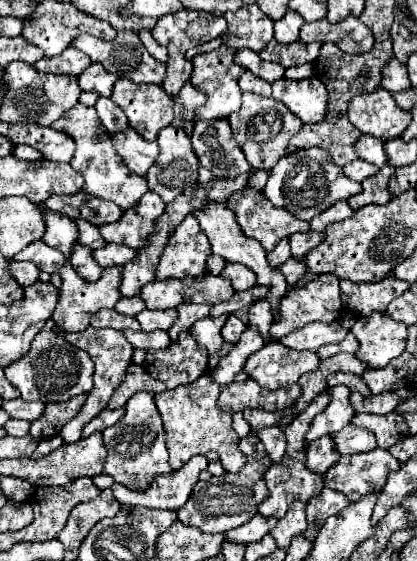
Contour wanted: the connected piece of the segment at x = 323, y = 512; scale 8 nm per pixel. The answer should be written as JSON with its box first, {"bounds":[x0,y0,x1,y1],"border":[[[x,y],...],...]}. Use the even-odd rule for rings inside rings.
{"bounds":[305,488,351,540],"border":[[[323,488],[321,496],[315,496],[315,500],[307,502],[307,522],[309,528],[305,532],[307,540],[315,540],[317,532],[321,530],[321,526],[325,524],[325,520],[337,512],[341,512],[343,508],[347,508],[351,502],[345,500],[345,496],[337,490],[331,488]]]}

